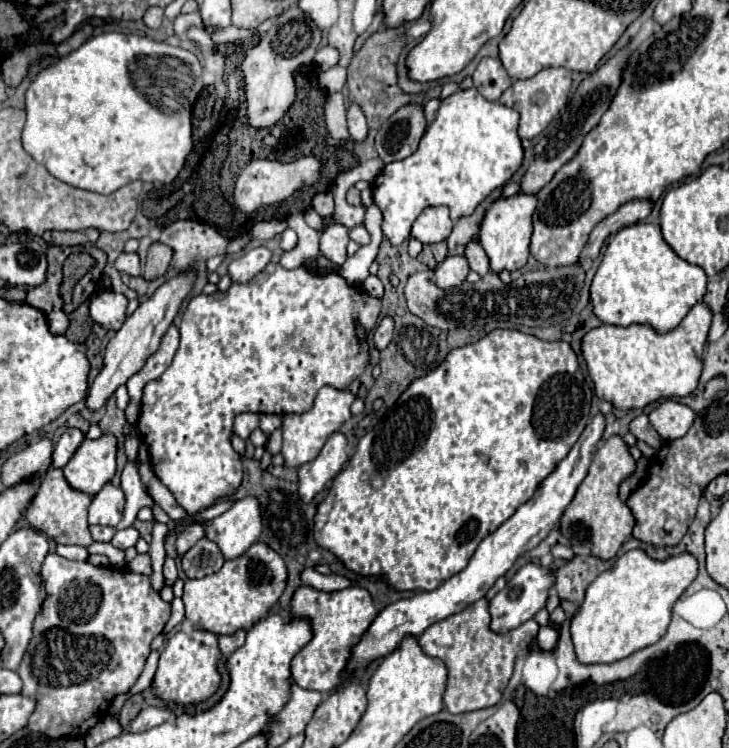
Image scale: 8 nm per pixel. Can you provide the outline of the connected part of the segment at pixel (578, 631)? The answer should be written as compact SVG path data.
M631 550L621 558L617 558L613 568L609 568L589 584L583 604L579 606L577 614L571 618L569 632L575 644L577 660L581 664L609 664L627 658L629 654L649 644L655 644L669 626L673 604L685 592L685 588L695 580L695 576L697 576L697 560L689 552L683 552L665 562L651 560L643 550Z

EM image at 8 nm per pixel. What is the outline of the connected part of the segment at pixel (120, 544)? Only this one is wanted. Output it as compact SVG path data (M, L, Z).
M123 528L123 530L117 530L117 534L113 536L113 540L111 540L111 544L115 546L115 548L119 548L119 550L127 550L127 548L131 548L131 546L135 546L135 542L139 540L139 532L135 530L135 528Z

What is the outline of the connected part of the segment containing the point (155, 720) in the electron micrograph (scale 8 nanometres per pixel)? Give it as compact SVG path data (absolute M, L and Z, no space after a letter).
M145 706L141 710L141 714L129 724L129 732L145 732L145 730L151 730L159 724L163 724L167 718L169 718L169 710L167 708L149 708Z

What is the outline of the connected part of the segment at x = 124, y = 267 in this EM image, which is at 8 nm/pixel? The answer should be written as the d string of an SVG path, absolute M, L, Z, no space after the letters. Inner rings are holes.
M123 252L117 260L115 260L117 270L131 274L131 276L139 276L139 256L135 252Z

